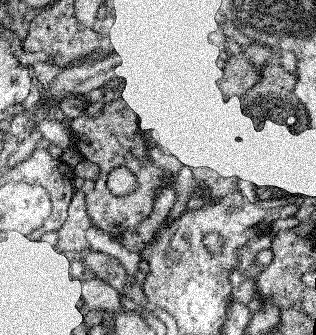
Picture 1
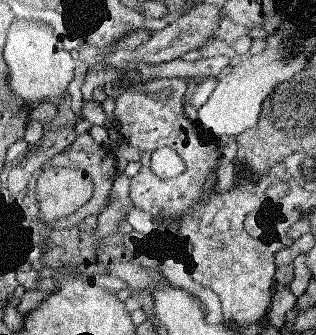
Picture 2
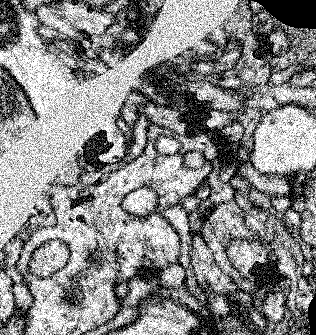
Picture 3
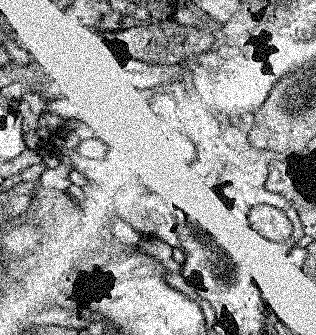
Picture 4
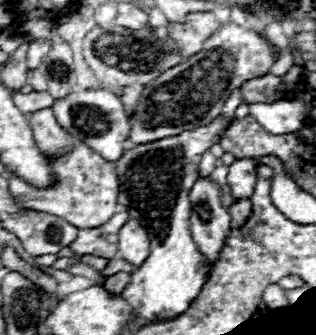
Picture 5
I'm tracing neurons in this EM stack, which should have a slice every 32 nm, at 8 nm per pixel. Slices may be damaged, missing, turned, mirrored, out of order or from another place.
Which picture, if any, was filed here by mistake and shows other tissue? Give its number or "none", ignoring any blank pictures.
5

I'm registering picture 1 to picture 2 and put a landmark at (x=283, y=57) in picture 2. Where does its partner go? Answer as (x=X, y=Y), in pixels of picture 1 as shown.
(x=239, y=75)

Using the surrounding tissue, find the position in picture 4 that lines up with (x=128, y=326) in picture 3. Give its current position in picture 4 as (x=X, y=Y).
(x=169, y=289)

